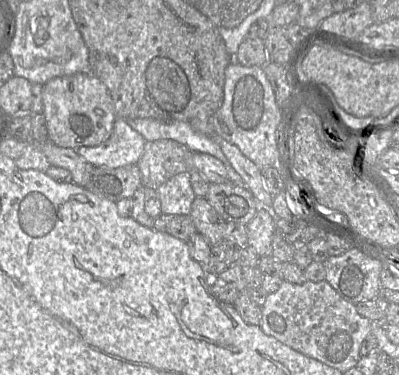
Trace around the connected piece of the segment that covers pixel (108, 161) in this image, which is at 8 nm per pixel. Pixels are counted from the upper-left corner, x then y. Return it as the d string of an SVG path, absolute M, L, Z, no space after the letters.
M117 119L110 138L98 146L77 149L94 167L119 168L138 165L146 140L125 119Z

